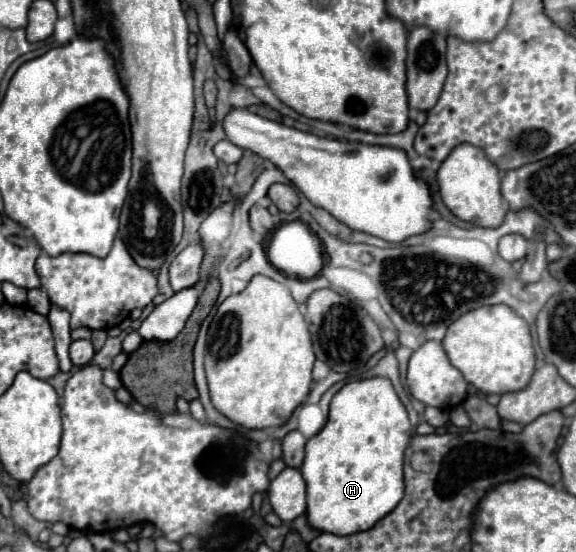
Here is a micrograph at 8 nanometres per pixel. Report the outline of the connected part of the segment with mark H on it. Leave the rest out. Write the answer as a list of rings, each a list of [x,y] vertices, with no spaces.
[[[369,378],[345,384],[331,400],[325,428],[307,440],[301,474],[307,482],[307,522],[313,530],[347,536],[371,530],[403,498],[403,454],[411,440],[411,424],[387,378]]]

